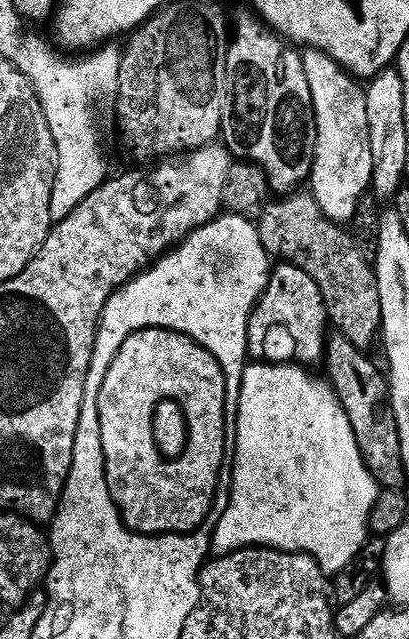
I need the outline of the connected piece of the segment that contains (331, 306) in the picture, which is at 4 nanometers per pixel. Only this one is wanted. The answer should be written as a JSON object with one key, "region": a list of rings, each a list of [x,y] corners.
{"region":[[[306,190],[271,199],[256,223],[260,242],[271,258],[304,270],[304,274],[320,286],[329,323],[338,327],[335,328],[337,335],[348,338],[352,346],[363,350],[375,346],[381,330],[376,274],[371,264],[364,262],[353,235],[343,225],[326,217]]]}

